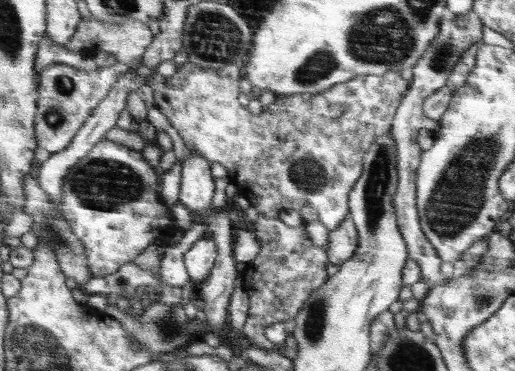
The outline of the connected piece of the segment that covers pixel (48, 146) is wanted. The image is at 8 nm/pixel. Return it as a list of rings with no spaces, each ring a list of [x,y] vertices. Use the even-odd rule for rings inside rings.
[[[119,62],[90,72],[64,63],[44,69],[38,75],[39,100],[35,120],[35,133],[39,147],[51,154],[58,154],[66,146],[71,145],[78,131],[93,116],[92,111],[108,98],[116,86],[119,75],[128,71],[129,67]]]

